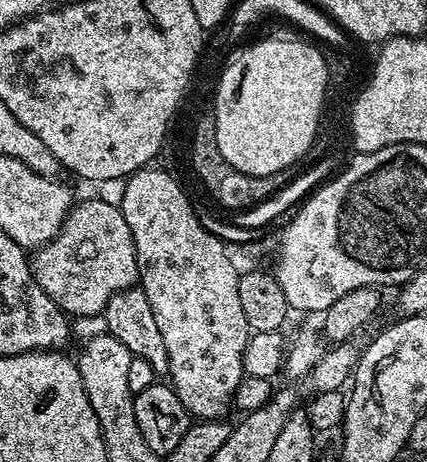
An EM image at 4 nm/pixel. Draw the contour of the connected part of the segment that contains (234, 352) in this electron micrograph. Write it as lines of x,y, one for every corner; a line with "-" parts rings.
144,168
136,170
122,183
123,186
123,202
121,201
121,209
125,216
125,224
129,224
129,232
133,236
133,244
137,252
137,264
139,265
139,282
141,289
145,292
145,296
149,300
149,308
153,308
153,316
157,316
157,328
161,332
161,337
165,339
165,348
169,352
169,384
177,392
177,396
181,400
181,404
187,409
188,414
195,420
219,420
224,417
223,414
228,409
232,409
232,398
237,388
237,384
241,384
244,378
243,357
245,356
245,346
253,333
251,326
245,320
245,312
241,309
241,296
237,293
237,284
239,283
240,271
235,270
235,266
231,263
231,258
227,255
228,247
225,245
223,238
211,233
210,229
201,219
195,215
195,206
187,199
187,194
183,191
183,186
170,174
167,170
151,170
155,168

